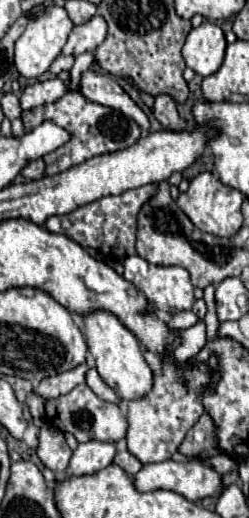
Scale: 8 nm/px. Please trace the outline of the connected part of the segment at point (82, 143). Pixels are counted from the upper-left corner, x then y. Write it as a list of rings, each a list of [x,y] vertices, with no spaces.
[[[67,91],[55,103],[27,109],[21,113],[21,119],[23,119],[23,127],[27,133],[29,133],[29,129],[35,129],[41,121],[53,121],[55,125],[61,125],[71,135],[71,139],[65,145],[61,145],[61,149],[55,149],[53,153],[47,153],[43,157],[45,175],[61,173],[61,171],[65,171],[73,165],[79,165],[79,163],[95,157],[95,155],[127,149],[141,137],[139,125],[133,119],[125,117],[123,113],[117,113],[115,109],[97,105],[93,101],[85,101],[85,97],[81,97],[81,93],[77,93],[77,91]]]

